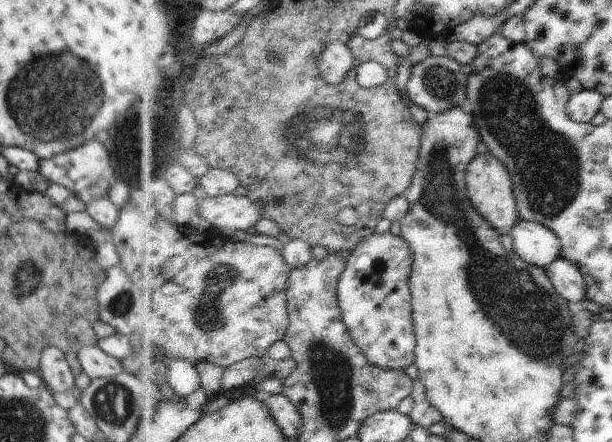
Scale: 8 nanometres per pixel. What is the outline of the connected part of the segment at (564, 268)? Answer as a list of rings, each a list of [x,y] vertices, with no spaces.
[[[562,256],[546,268],[548,278],[568,301],[585,301],[585,277],[580,266]]]

